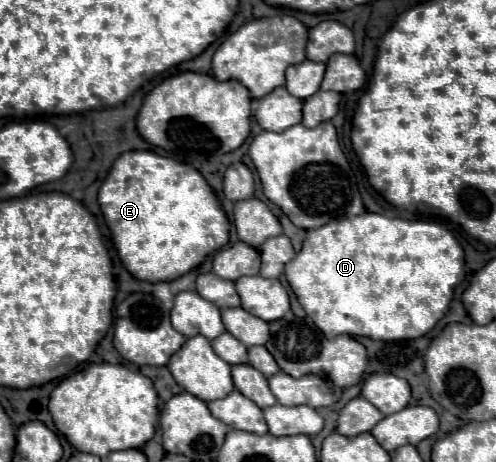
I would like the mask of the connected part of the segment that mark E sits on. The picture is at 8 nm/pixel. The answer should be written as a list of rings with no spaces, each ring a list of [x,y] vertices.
[[[127,151],[111,167],[107,179],[99,189],[99,205],[103,217],[113,233],[119,259],[125,269],[141,281],[173,281],[191,269],[199,267],[207,255],[219,251],[229,243],[229,219],[217,199],[215,191],[203,175],[189,163],[157,155],[153,151]]]

